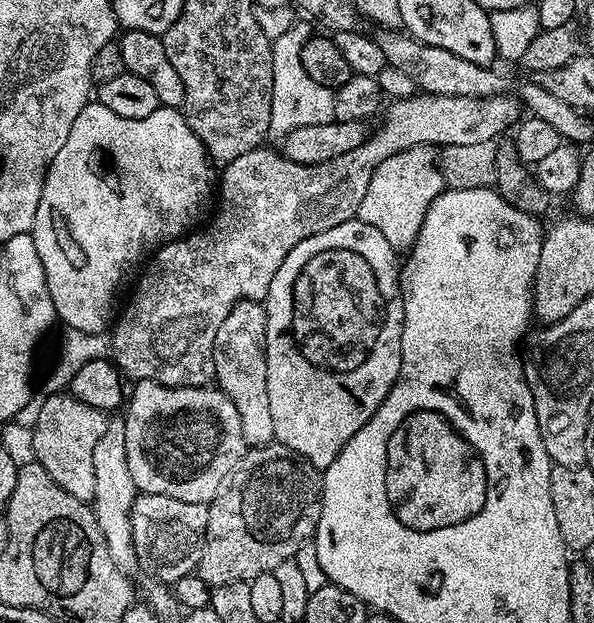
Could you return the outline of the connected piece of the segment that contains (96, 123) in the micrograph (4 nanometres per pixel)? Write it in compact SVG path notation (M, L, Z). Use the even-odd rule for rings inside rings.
M89 102L84 105L78 118L74 118L74 126L70 126L70 134L66 134L66 142L62 142L62 150L58 150L58 154L52 160L52 165L48 168L48 173L44 176L42 198L38 202L38 210L30 233L38 252L38 258L42 262L42 270L46 274L48 293L59 323L66 324L65 326L74 331L99 334L109 327L110 321L113 319L112 303L116 300L116 287L123 282L124 275L131 268L139 269L145 257L155 252L156 249L164 244L169 244L172 240L180 239L181 236L193 231L201 223L200 215L203 214L208 199L211 196L213 199L214 196L214 176L212 180L211 170L213 171L205 150L200 144L200 139L194 134L194 130L190 130L187 120L177 109L160 106L157 107L154 114L150 114L150 118L126 120L118 118L116 114L106 110L106 106L102 106L98 102Z

